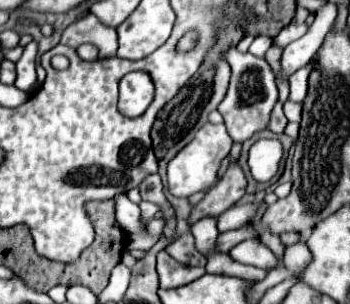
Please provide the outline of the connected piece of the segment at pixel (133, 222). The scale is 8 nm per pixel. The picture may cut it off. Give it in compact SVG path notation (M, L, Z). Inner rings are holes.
M126 194L116 196L116 220L130 234L142 234L146 232L146 226L148 226L148 220L142 218L140 208L132 204Z

